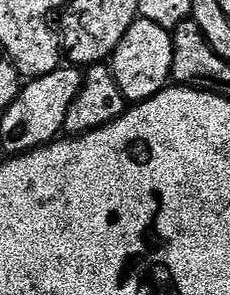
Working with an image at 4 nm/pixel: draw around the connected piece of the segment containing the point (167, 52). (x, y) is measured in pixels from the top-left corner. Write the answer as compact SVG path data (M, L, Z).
M138 17L129 26L123 41L111 56L113 79L126 101L142 103L164 91L173 74L173 36L167 28L161 28L154 21Z

